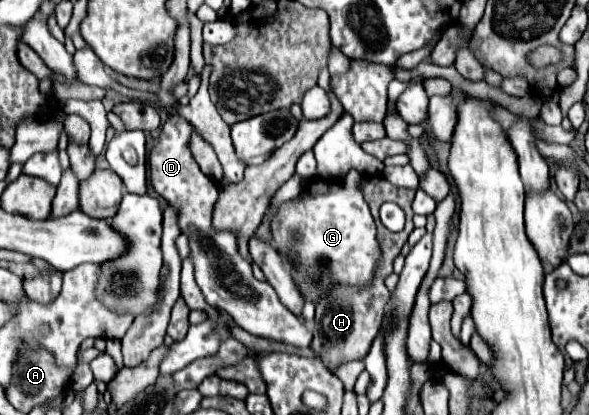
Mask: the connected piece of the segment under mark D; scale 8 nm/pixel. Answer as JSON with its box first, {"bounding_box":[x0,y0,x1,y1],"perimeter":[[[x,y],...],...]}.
{"bounding_box":[149,116,309,346],"perimeter":[[[181,116],[167,118],[167,122],[161,126],[157,144],[149,152],[149,182],[155,192],[179,212],[177,224],[181,234],[189,238],[189,258],[193,260],[195,282],[205,296],[205,302],[217,310],[227,312],[239,328],[255,336],[281,340],[293,346],[309,346],[309,328],[279,302],[271,284],[261,282],[253,276],[251,264],[239,254],[237,232],[213,228],[211,216],[219,196],[219,186],[213,178],[205,176],[199,164],[193,160],[189,148],[191,130],[191,124],[187,124],[187,120],[183,120]]]}

